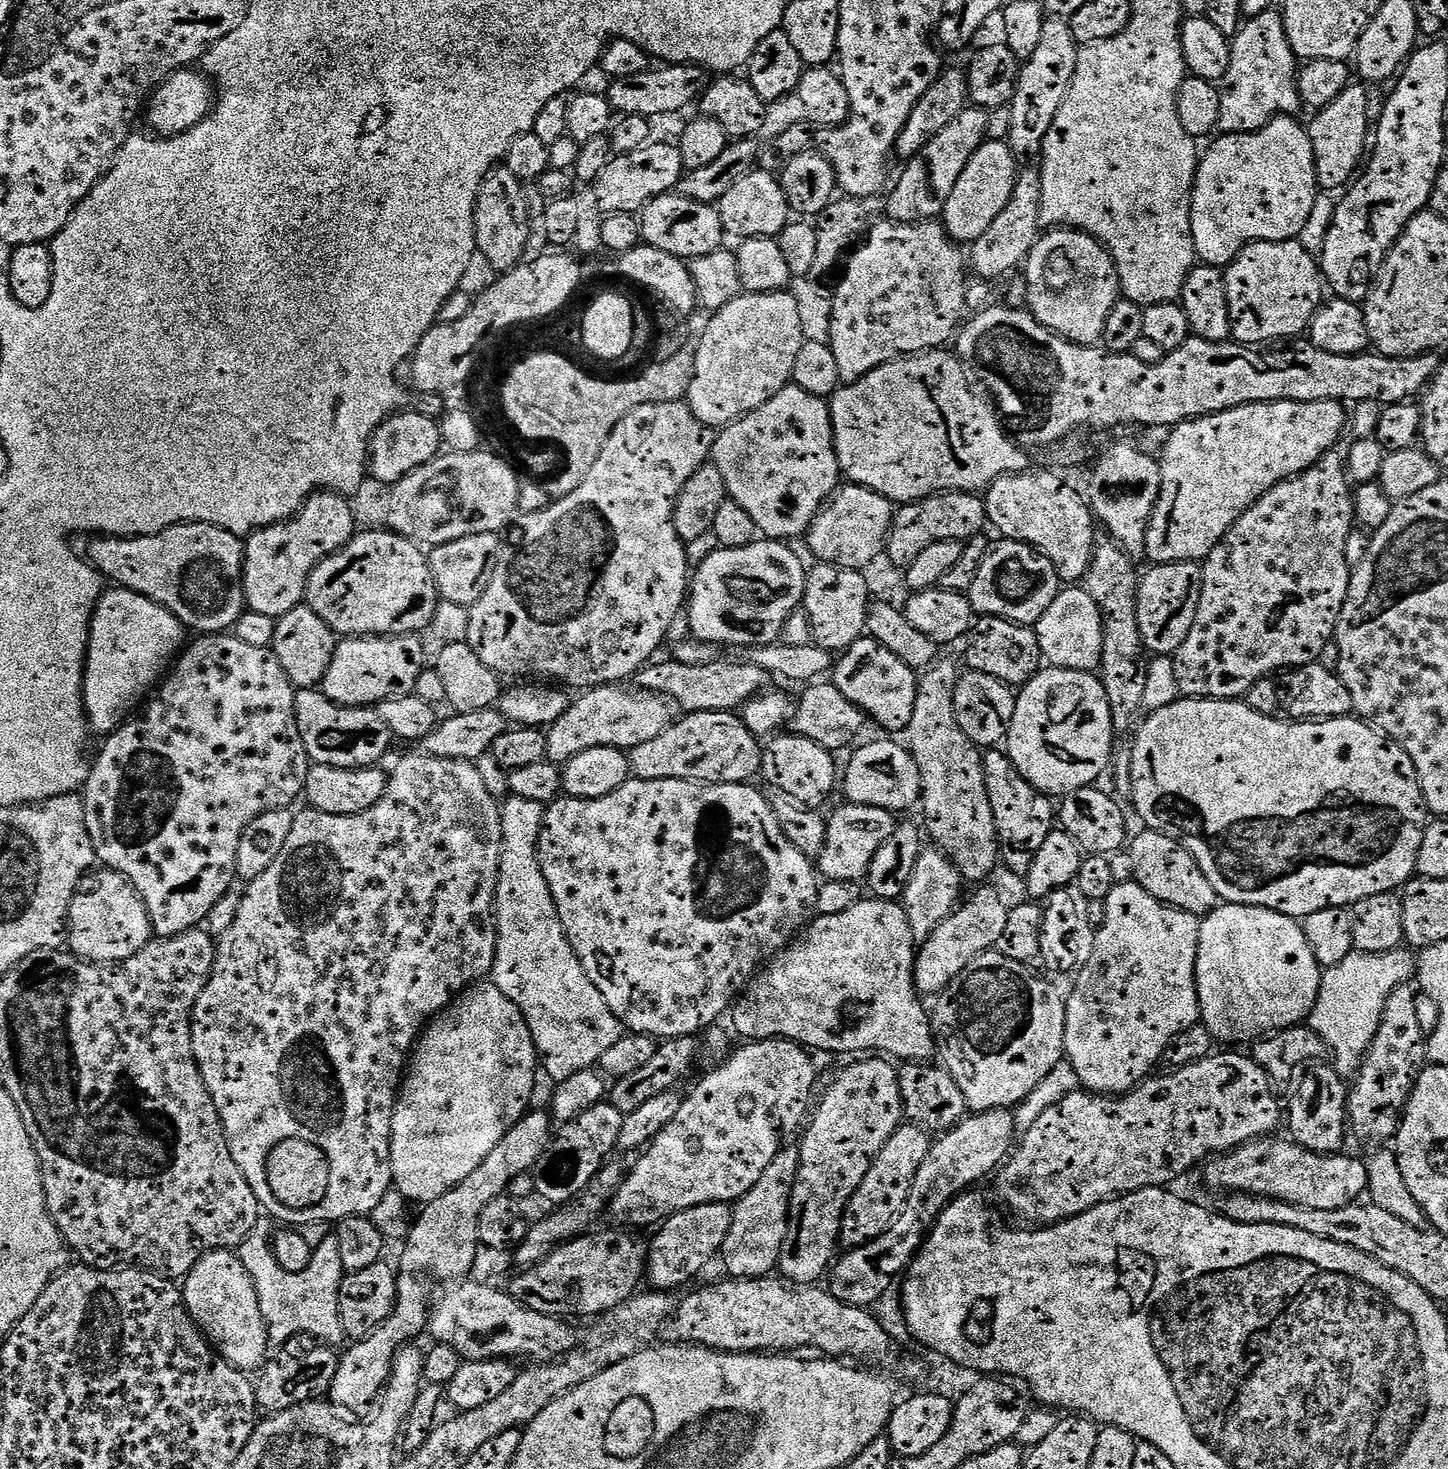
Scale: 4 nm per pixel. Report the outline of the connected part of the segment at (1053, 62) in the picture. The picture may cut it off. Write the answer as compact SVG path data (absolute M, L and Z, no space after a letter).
M1048 16L1042 26L1042 40L1029 60L1023 61L1010 110L1010 134L1006 143L1018 157L1035 157L1062 106L1080 57L1071 23L1063 16Z

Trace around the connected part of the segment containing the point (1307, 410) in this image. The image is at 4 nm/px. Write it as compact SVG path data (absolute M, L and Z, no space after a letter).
M1272 400L1269 404L1243 404L1237 408L1231 408L1225 412L1211 412L1208 416L1197 416L1195 420L1183 420L1181 424L1175 425L1167 433L1168 441L1164 444L1164 453L1159 453L1160 461L1160 497L1152 511L1152 517L1146 530L1146 556L1153 565L1178 563L1180 561L1203 562L1208 555L1218 546L1218 542L1274 486L1278 486L1284 480L1289 480L1291 476L1296 476L1300 472L1305 472L1310 466L1314 466L1326 455L1333 451L1340 440L1340 435L1346 432L1346 408L1338 400L1323 400L1322 402L1294 402L1293 400Z

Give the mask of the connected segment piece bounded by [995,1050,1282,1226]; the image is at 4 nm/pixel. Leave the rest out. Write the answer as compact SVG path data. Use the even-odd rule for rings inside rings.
M1217 1051L1215 1054L1209 1054L1204 1060L1199 1060L1190 1066L1178 1068L1164 1074L1168 1076L1153 1075L1145 1080L1144 1083L1132 1089L1132 1091L1125 1092L1119 1096L1105 1096L1087 1090L1077 1090L1066 1098L1062 1098L1062 1102L1050 1106L1050 1110L1046 1110L1046 1114L1042 1114L1042 1118L1038 1118L1038 1122L1034 1122L1034 1126L1030 1126L1030 1130L1023 1133L1022 1139L1015 1145L1014 1151L1009 1155L1003 1167L999 1169L995 1180L997 1179L996 1192L1000 1195L1001 1202L1014 1215L1021 1216L1024 1219L1021 1221L1027 1222L1029 1225L1047 1226L1049 1224L1056 1224L1060 1220L1069 1220L1071 1216L1082 1214L1086 1210L1104 1203L1105 1200L1119 1198L1125 1192L1137 1192L1143 1188L1162 1188L1171 1185L1171 1180L1176 1180L1179 1176L1186 1175L1195 1164L1197 1166L1203 1165L1209 1158L1217 1154L1230 1152L1232 1149L1242 1146L1251 1140L1271 1137L1275 1133L1272 1131L1279 1124L1282 1124L1282 1104L1276 1101L1276 1096L1272 1093L1274 1091L1272 1080L1266 1074L1266 1070L1262 1070L1262 1066L1258 1066L1258 1062L1252 1059L1251 1055L1244 1054L1244 1056L1239 1056L1236 1053L1239 1051L1224 1051L1228 1052L1218 1053L1219 1051Z

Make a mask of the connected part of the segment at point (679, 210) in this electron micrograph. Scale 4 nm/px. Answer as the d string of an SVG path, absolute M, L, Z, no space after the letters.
M679 194L655 196L640 209L638 219L640 238L647 247L662 250L685 262L702 258L702 254L714 254L714 250L726 244L726 233L716 204L694 202Z

